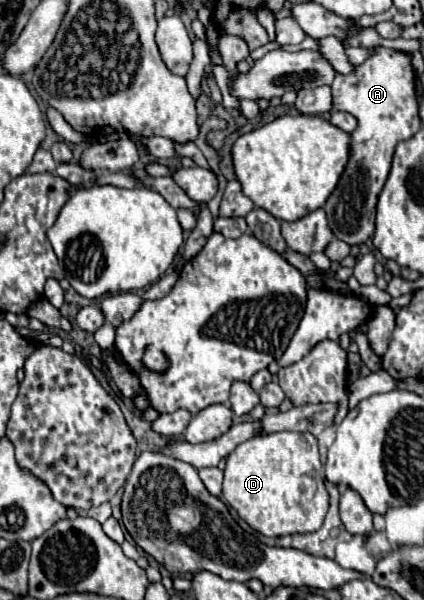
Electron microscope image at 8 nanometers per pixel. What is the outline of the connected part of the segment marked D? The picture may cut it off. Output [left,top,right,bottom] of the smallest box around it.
[223,431,329,537]

